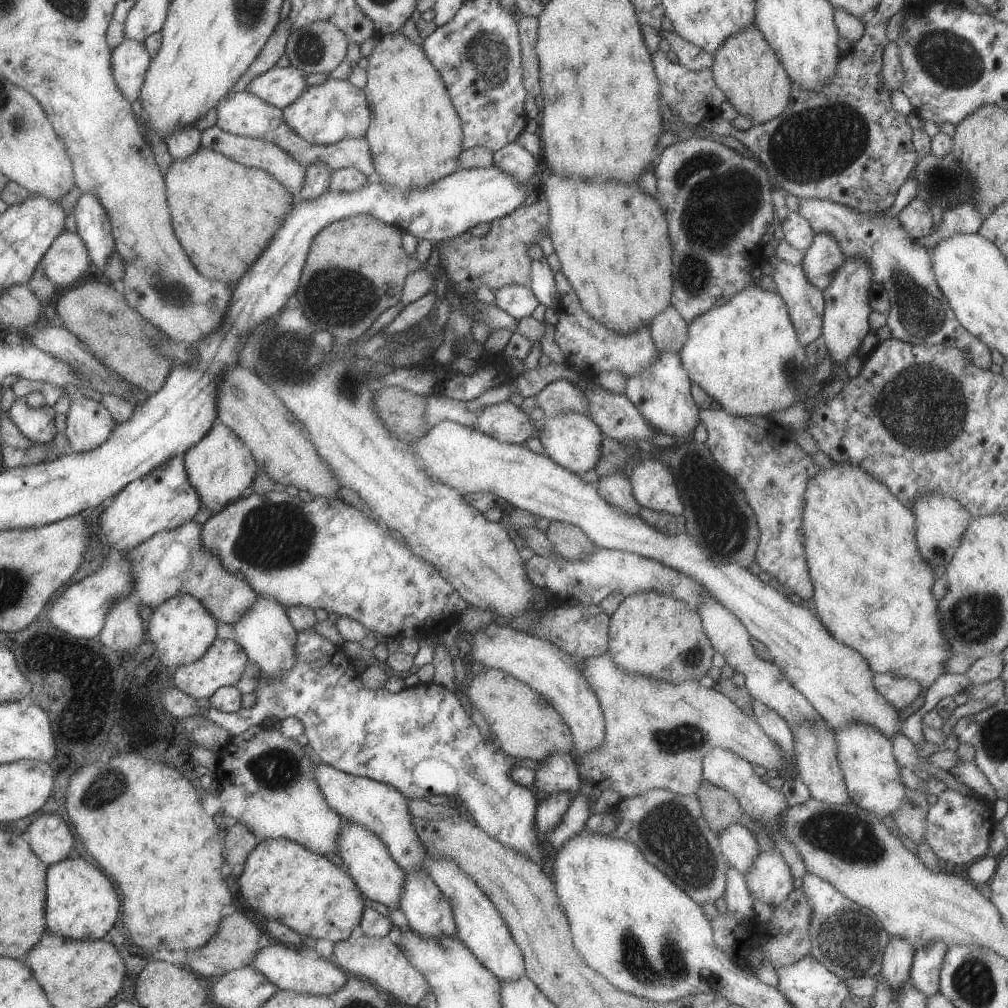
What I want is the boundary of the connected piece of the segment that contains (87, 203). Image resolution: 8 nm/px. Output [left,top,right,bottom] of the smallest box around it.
[71,192,115,270]

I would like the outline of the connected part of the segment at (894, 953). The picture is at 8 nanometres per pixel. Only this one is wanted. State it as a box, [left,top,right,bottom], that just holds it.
[881,938,913,990]

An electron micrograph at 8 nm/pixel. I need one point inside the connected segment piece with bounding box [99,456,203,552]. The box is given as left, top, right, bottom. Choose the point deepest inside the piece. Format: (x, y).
(163, 499)

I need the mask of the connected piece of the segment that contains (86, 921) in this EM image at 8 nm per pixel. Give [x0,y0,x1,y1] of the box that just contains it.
[45,856,119,940]

